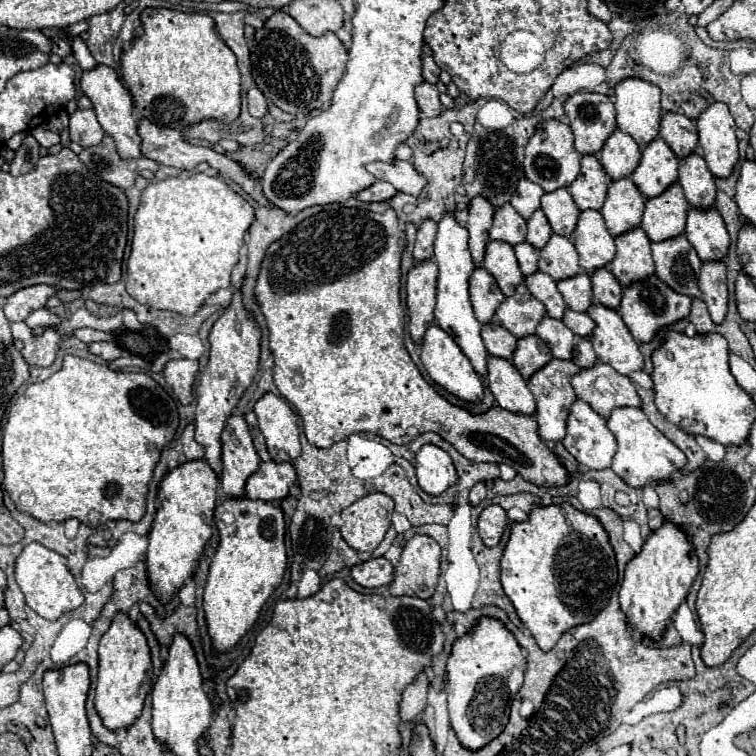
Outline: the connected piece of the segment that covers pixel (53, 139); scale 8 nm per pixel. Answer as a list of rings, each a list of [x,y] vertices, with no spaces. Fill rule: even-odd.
[[[36,127],[36,129],[32,129],[30,131],[30,135],[44,147],[44,149],[48,149],[48,147],[52,147],[52,145],[56,145],[56,143],[60,143],[60,135],[58,133],[52,133],[52,131],[46,131],[46,129],[42,129],[42,127]]]

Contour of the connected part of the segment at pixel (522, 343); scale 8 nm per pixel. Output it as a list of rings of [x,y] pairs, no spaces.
[[[526,335],[526,337],[518,339],[512,363],[520,371],[520,375],[524,379],[528,379],[534,371],[544,367],[550,359],[552,359],[550,347],[536,335]]]

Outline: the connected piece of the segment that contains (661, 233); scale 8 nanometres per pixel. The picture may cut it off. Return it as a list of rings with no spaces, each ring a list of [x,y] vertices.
[[[672,183],[664,193],[646,201],[640,227],[646,231],[650,241],[662,241],[680,235],[686,227],[688,207],[690,205],[680,183]]]

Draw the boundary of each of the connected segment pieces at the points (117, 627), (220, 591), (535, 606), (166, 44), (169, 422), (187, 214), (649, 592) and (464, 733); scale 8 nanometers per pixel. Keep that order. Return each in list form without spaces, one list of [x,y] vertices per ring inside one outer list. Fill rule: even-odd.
[[[118,613],[112,619],[110,629],[100,639],[100,669],[96,685],[96,711],[108,729],[130,727],[142,711],[142,703],[152,685],[152,659],[150,647],[136,623],[126,613]]]
[[[226,499],[216,507],[214,521],[220,533],[220,545],[210,563],[204,589],[204,611],[214,649],[228,651],[254,625],[262,605],[284,577],[288,565],[284,513],[278,505],[268,501]]]
[[[570,503],[540,507],[534,505],[526,521],[512,523],[510,539],[502,555],[502,587],[518,611],[522,623],[532,631],[542,651],[550,651],[560,635],[578,623],[588,623],[606,607],[618,583],[616,555],[610,537],[598,517],[578,511]]]
[[[144,9],[140,13],[144,33],[132,41],[122,53],[122,77],[132,95],[134,107],[150,123],[160,127],[184,129],[204,119],[234,121],[241,111],[241,77],[237,58],[226,43],[222,43],[216,23],[206,13],[180,13],[172,9]]]
[[[66,355],[64,365],[60,371],[56,371],[52,377],[40,383],[28,385],[28,389],[16,399],[16,403],[10,407],[6,429],[4,429],[4,441],[2,441],[2,459],[4,459],[4,479],[2,488],[12,497],[18,511],[32,515],[34,519],[48,523],[48,521],[66,521],[76,517],[80,523],[88,527],[98,527],[110,519],[126,519],[126,521],[140,521],[146,513],[146,493],[148,483],[152,479],[152,471],[160,459],[162,449],[172,441],[174,431],[178,427],[178,411],[174,399],[146,373],[124,373],[124,371],[112,371],[106,365],[98,365],[90,359]]]
[[[196,173],[150,183],[142,191],[134,217],[126,291],[152,309],[194,315],[204,305],[216,305],[222,314],[234,291],[241,291],[233,284],[230,273],[239,261],[244,233],[252,221],[252,205],[218,177]]]
[[[664,521],[660,529],[648,535],[642,551],[628,561],[620,587],[620,607],[636,631],[658,641],[662,637],[666,621],[670,621],[672,613],[686,599],[696,575],[698,555],[694,551],[690,535],[676,523]]]
[[[480,617],[476,625],[452,643],[446,663],[446,687],[450,723],[466,749],[480,749],[502,733],[510,715],[510,701],[524,683],[526,655],[506,625],[492,617]]]

